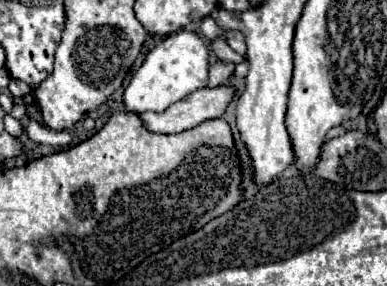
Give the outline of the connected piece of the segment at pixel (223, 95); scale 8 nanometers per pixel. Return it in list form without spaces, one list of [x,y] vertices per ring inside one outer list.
[[[228,86],[202,88],[190,96],[174,102],[164,112],[142,112],[138,114],[148,132],[176,134],[190,130],[206,120],[220,118],[232,100],[234,90]]]

